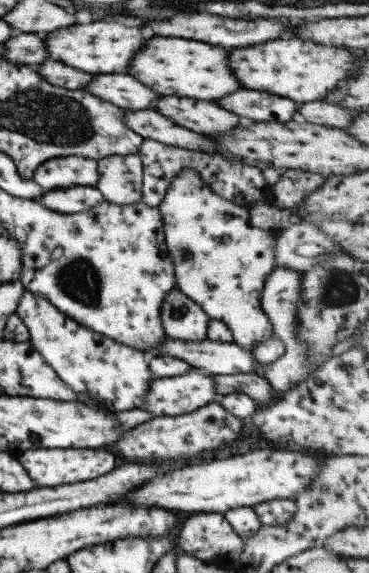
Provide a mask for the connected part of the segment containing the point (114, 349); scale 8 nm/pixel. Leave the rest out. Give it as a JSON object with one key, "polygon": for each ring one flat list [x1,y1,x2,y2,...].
{"polygon":[[25,291,21,297,16,314,28,327,29,341,46,364,54,368,58,378,74,390,78,402,110,412,144,408,146,392,152,383,158,382,152,376,148,367,149,355,144,351,83,327,30,291]]}

